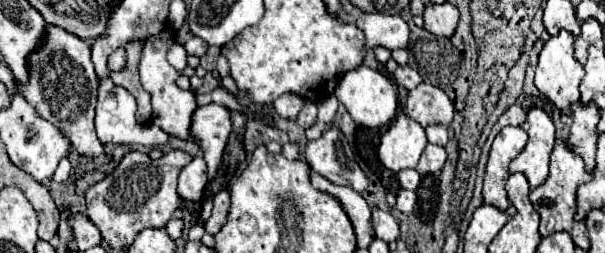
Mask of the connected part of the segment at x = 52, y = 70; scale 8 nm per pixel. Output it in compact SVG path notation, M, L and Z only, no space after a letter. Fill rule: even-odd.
M48 25L40 47L30 53L26 67L28 81L20 85L24 97L28 97L28 101L44 119L52 121L62 133L70 137L70 143L78 153L86 157L100 155L102 143L98 141L94 129L94 109L100 81L94 71L90 45L74 33L68 33L56 25Z

